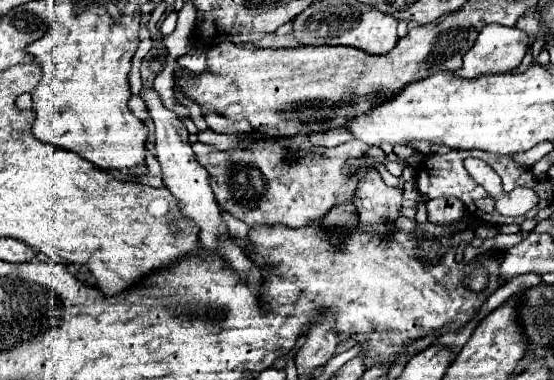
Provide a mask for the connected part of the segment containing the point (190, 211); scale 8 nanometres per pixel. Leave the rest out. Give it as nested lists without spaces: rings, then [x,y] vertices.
[[[143,87],[141,89],[141,99],[145,101],[145,105],[149,109],[149,115],[155,123],[155,155],[157,155],[157,159],[161,163],[161,169],[163,169],[165,187],[179,201],[179,207],[183,209],[185,217],[189,217],[191,221],[195,221],[199,225],[201,243],[207,245],[209,249],[219,249],[221,247],[219,253],[229,261],[229,265],[239,273],[239,277],[251,289],[259,289],[261,287],[261,269],[257,269],[257,265],[253,265],[249,261],[249,257],[227,235],[227,227],[221,221],[221,211],[219,211],[219,205],[217,205],[217,201],[213,197],[213,191],[211,191],[211,185],[209,185],[209,175],[199,165],[199,161],[193,157],[191,143],[189,143],[189,133],[187,133],[185,125],[177,119],[177,115],[173,111],[167,111],[163,107],[161,97],[153,87]]]

